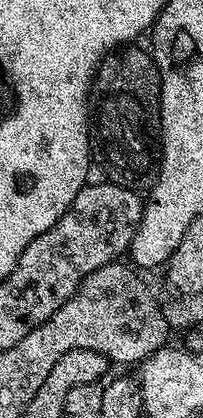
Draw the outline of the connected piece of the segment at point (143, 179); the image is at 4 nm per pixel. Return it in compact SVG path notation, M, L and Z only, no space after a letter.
M140 46L107 56L96 69L90 93L90 152L109 184L151 189L160 176L160 71Z

